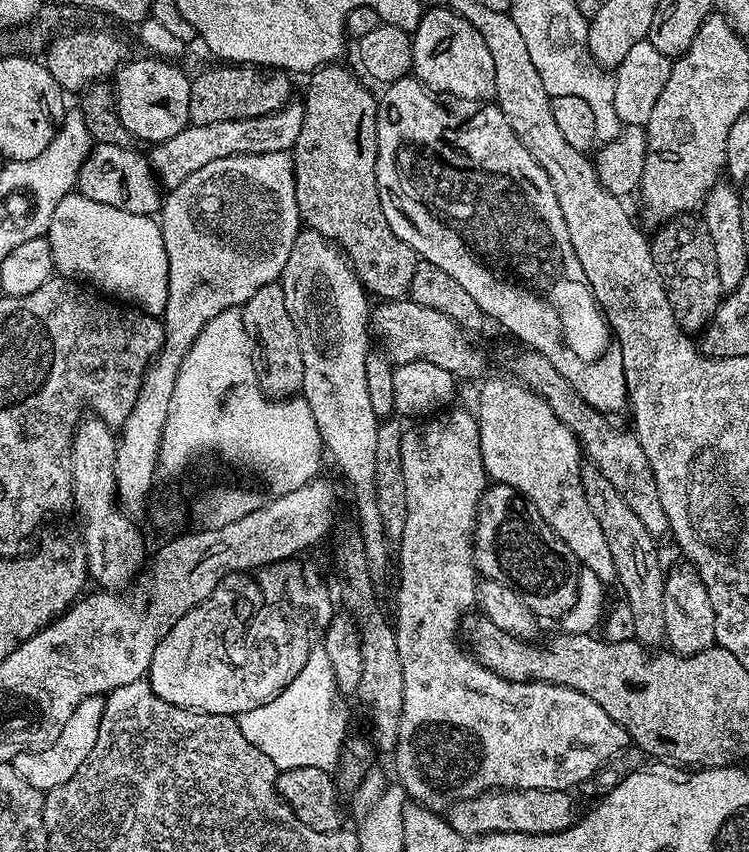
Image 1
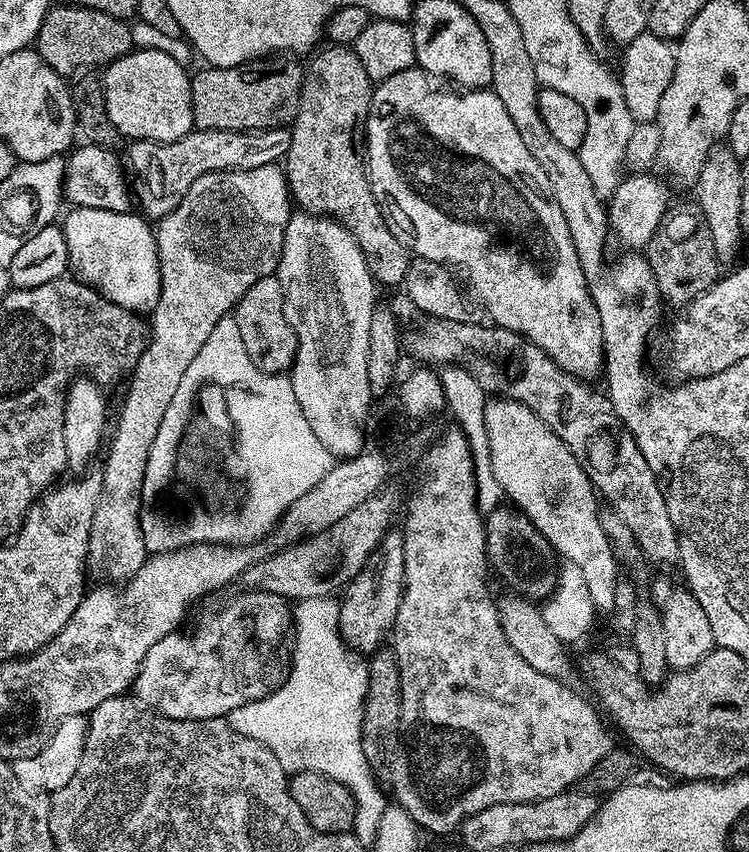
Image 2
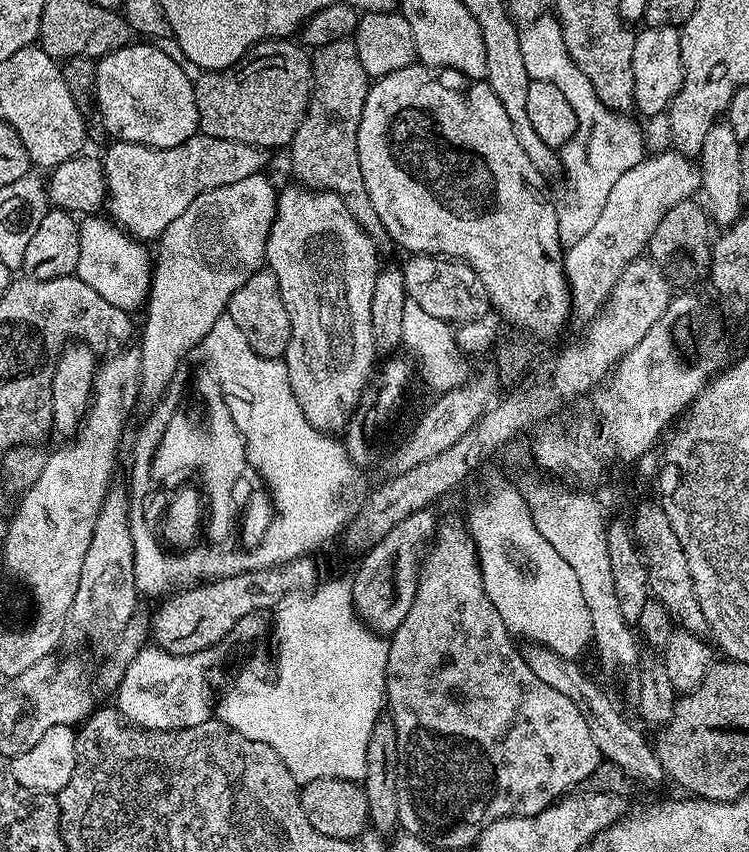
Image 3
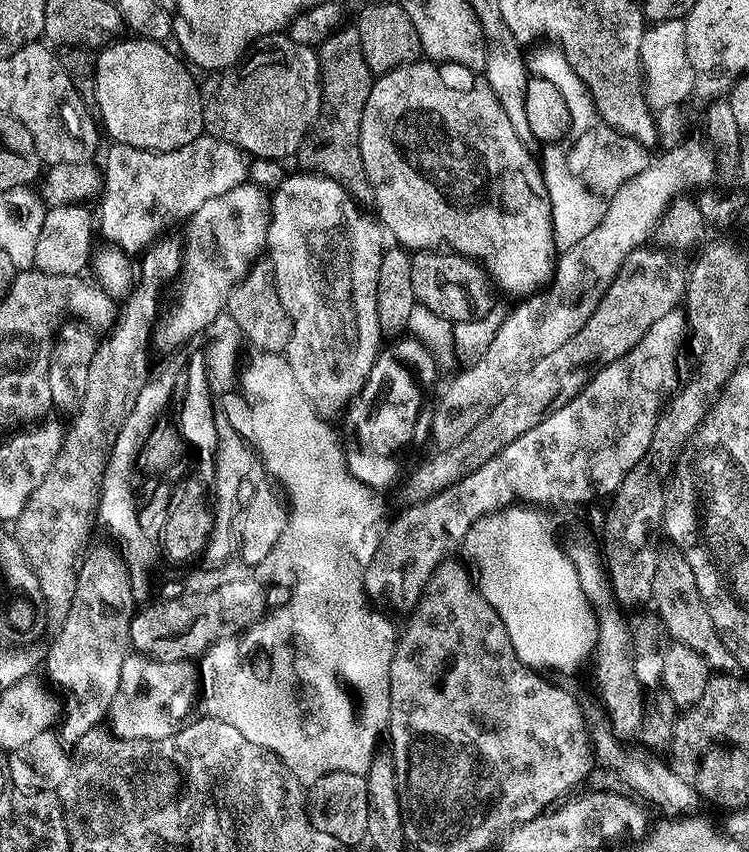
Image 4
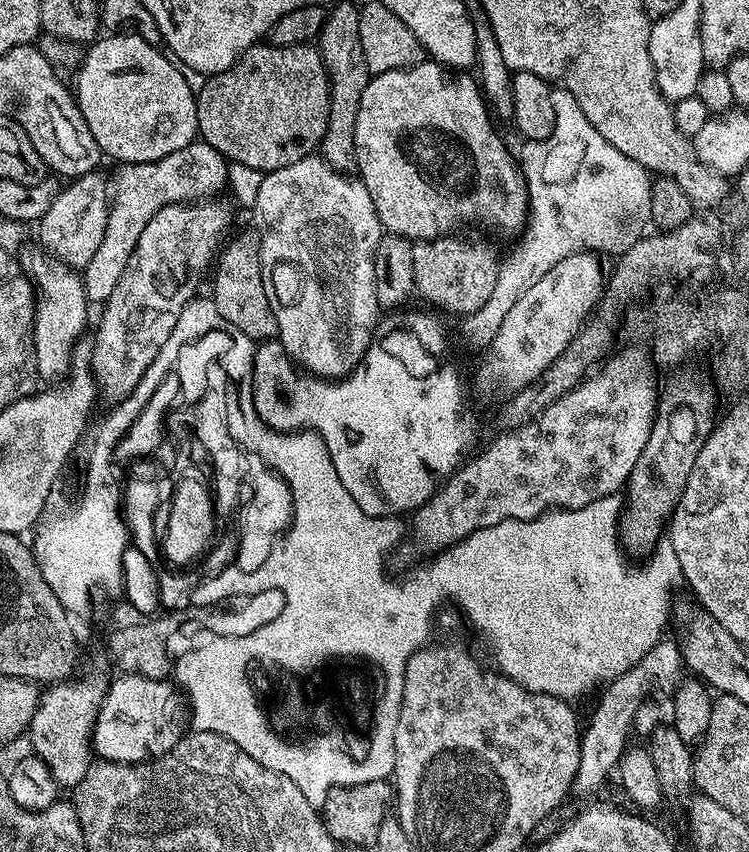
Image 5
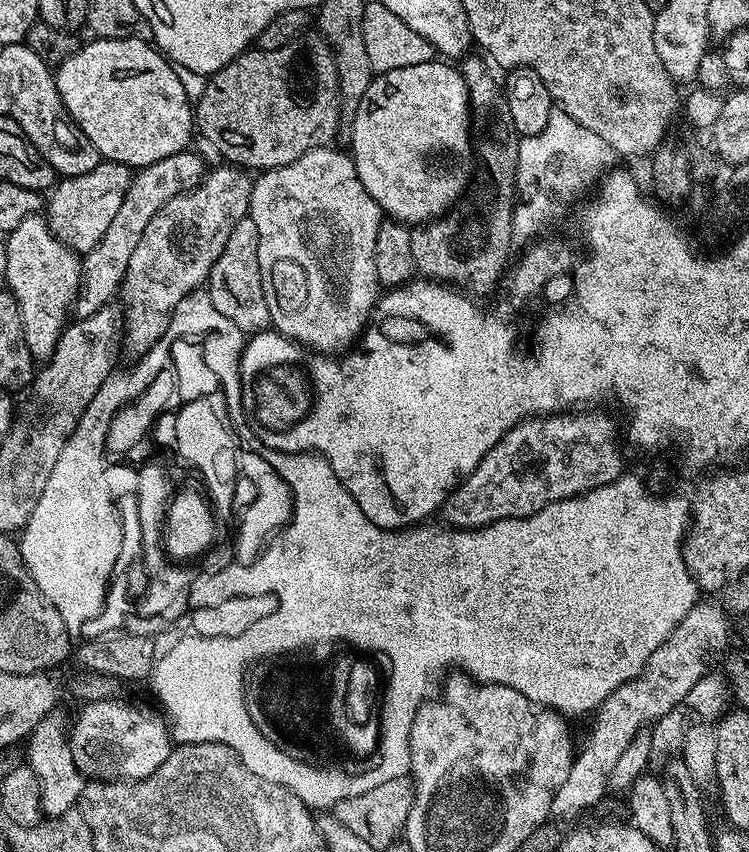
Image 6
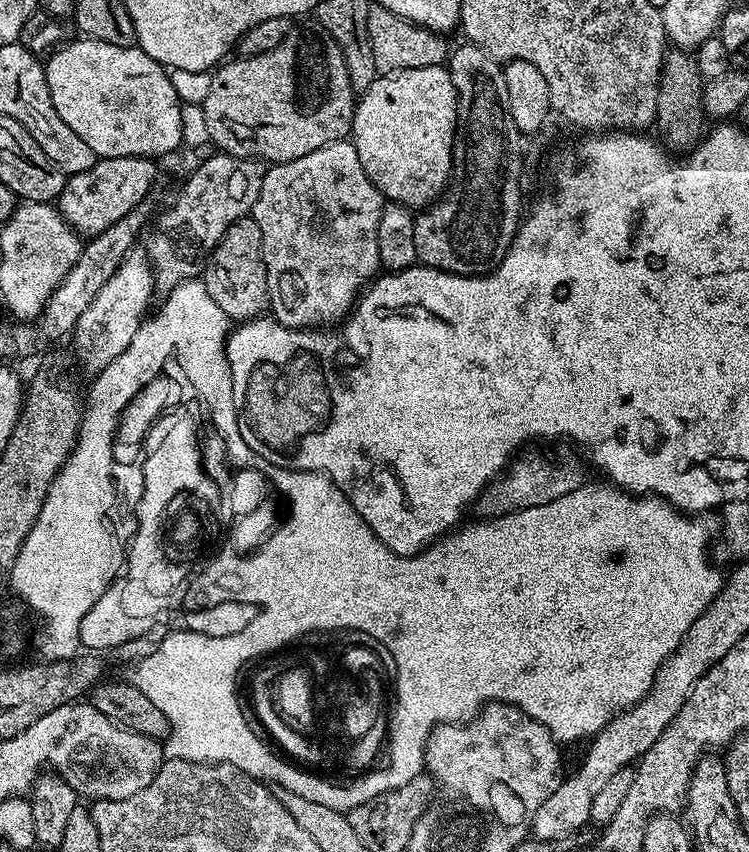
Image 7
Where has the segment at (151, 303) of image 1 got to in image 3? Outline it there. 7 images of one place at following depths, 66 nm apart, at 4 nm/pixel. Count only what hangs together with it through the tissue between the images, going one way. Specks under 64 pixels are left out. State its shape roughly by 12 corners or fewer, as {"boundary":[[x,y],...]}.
{"boundary":[[103,215],[79,221],[74,275],[133,310],[152,286],[150,252]]}

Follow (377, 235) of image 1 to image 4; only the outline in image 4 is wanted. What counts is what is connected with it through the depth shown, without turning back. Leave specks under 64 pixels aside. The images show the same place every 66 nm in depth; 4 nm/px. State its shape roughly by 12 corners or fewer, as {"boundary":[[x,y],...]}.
{"boundary":[[354,26],[320,44],[305,169],[370,189],[360,123],[374,73]]}

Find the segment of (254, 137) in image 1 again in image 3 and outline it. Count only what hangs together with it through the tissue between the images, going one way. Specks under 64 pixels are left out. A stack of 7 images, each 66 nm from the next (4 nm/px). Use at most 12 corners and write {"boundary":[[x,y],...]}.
{"boundary":[[191,136],[102,152],[111,219],[155,241],[210,188],[265,171],[254,144]]}

